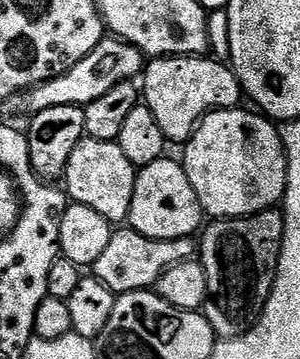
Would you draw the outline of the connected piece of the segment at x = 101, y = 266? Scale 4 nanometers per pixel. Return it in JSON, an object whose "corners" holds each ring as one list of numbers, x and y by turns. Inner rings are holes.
{"corners":[[118,229,113,232,104,248,96,257,92,268,93,278,99,279,115,296,127,295,133,291,153,288,158,278,172,265,180,265,185,259,195,258,196,243,191,237,179,239,149,239,133,229],[126,230,126,231,122,231]]}

